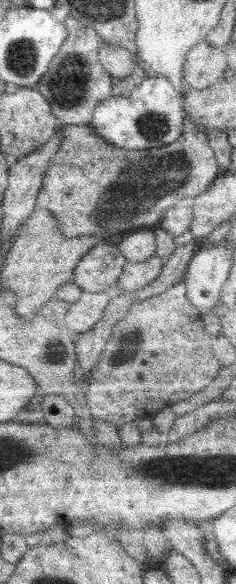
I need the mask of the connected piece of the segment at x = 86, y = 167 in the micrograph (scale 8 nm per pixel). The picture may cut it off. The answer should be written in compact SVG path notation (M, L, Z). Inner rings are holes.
M71 124L66 125L61 128L61 143L59 143L59 149L55 153L55 157L51 158L49 162L46 174L43 178L43 183L41 189L39 190L36 207L47 209L54 214L54 217L59 220L59 229L68 238L95 235L101 237L103 241L107 241L111 235L119 235L123 231L130 229L154 229L158 226L159 221L163 218L165 211L173 207L180 199L184 197L197 197L199 194L203 193L212 183L215 178L220 173L218 166L218 161L216 160L216 155L214 154L213 148L209 146L209 138L203 130L198 132L193 132L191 126L187 125L184 128L184 132L181 137L174 141L172 144L160 147L160 148L149 148L142 150L129 150L121 147L115 147L111 145L108 141L105 141L102 137L99 137L88 124Z

